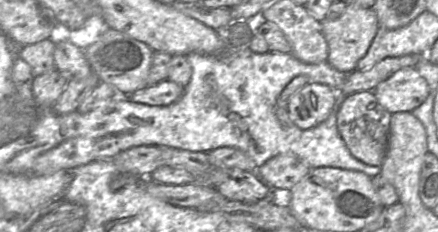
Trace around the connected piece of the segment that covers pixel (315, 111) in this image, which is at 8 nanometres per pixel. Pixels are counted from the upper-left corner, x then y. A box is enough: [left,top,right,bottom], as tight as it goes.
[288,83,337,130]

